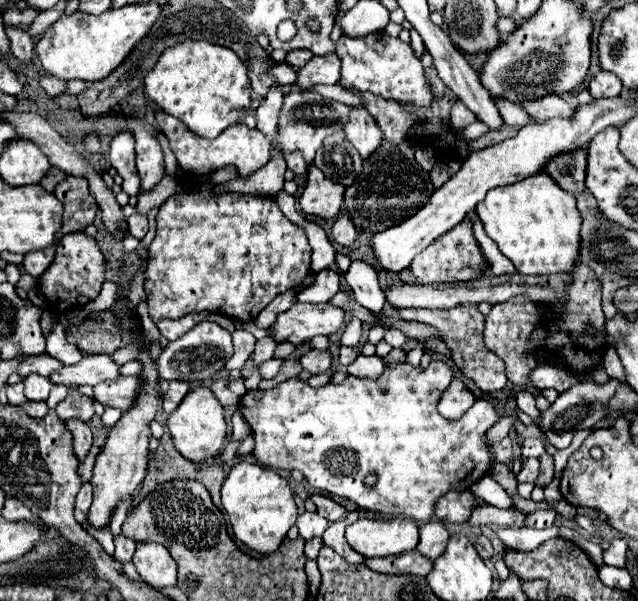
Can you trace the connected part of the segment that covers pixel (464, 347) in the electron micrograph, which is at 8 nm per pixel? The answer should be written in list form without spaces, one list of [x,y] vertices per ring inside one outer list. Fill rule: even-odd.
[[[458,304],[450,310],[401,310],[397,309],[400,318],[404,320],[418,320],[424,324],[432,324],[438,328],[442,340],[452,350],[452,360],[462,370],[464,376],[472,378],[476,386],[484,392],[494,392],[506,386],[506,366],[504,360],[490,352],[482,342],[482,328],[484,328],[484,314],[478,310],[476,304]]]

